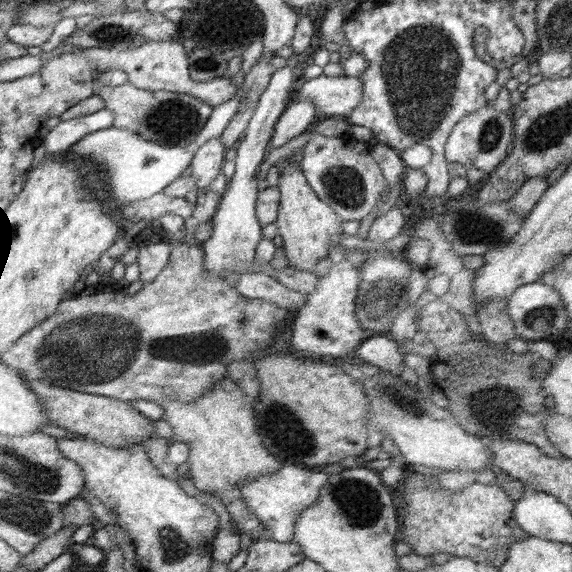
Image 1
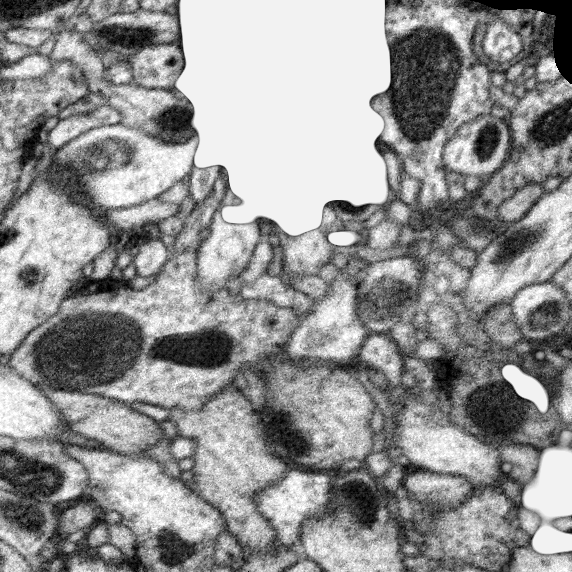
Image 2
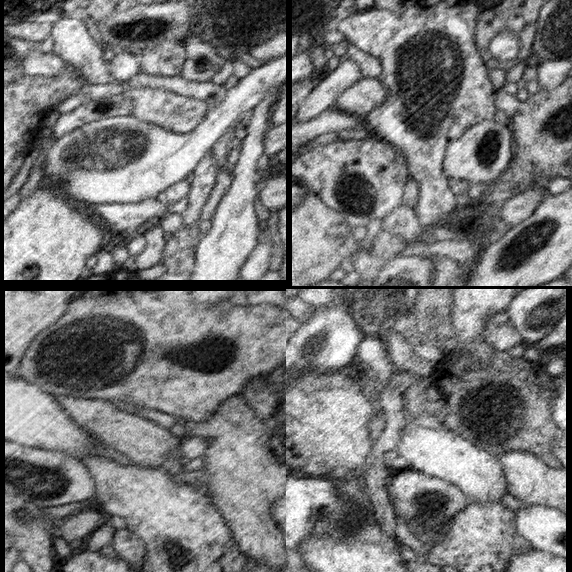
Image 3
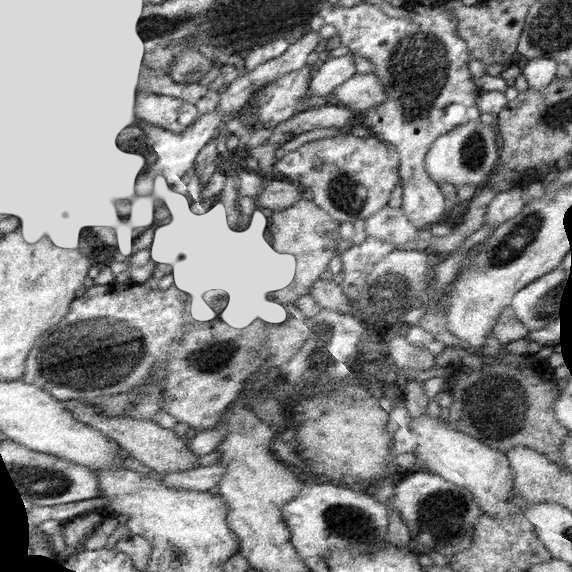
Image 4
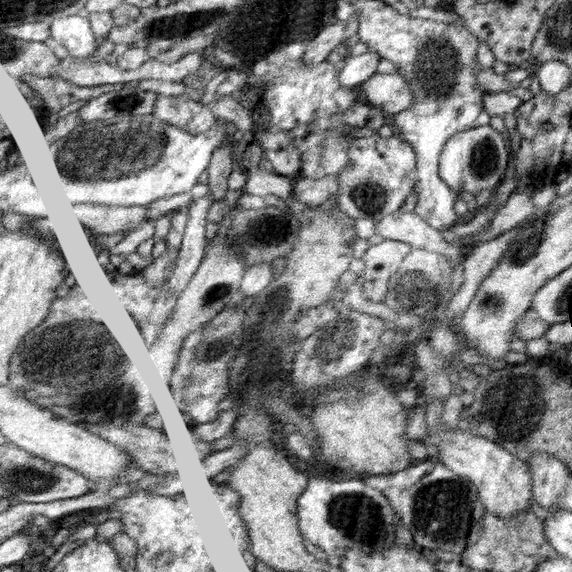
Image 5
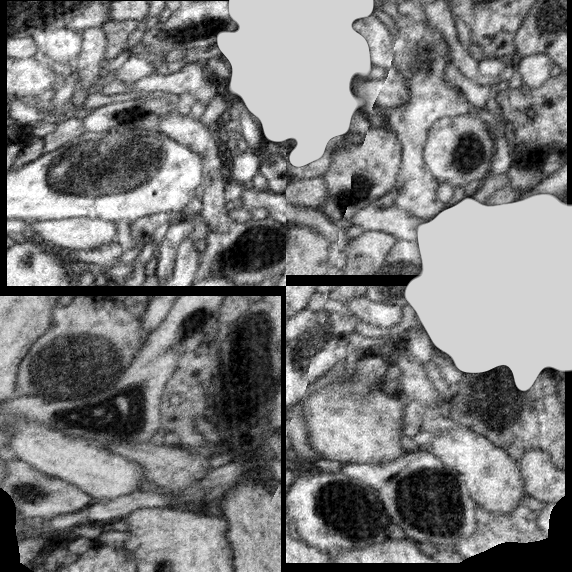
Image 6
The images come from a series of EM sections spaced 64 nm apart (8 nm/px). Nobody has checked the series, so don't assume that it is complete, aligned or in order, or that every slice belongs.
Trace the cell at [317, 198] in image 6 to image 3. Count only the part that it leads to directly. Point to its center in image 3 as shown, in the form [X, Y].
[278, 193]

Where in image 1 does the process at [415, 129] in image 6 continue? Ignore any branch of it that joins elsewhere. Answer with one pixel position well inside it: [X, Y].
[423, 78]

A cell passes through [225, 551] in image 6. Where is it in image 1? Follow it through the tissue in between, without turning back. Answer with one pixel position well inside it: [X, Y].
[173, 534]

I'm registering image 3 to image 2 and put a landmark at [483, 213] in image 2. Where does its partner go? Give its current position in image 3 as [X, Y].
[488, 213]

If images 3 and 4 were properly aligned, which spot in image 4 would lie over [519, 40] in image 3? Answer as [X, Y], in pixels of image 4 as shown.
[508, 35]

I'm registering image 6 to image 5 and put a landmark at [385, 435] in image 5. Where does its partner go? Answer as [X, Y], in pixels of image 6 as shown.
[366, 425]

